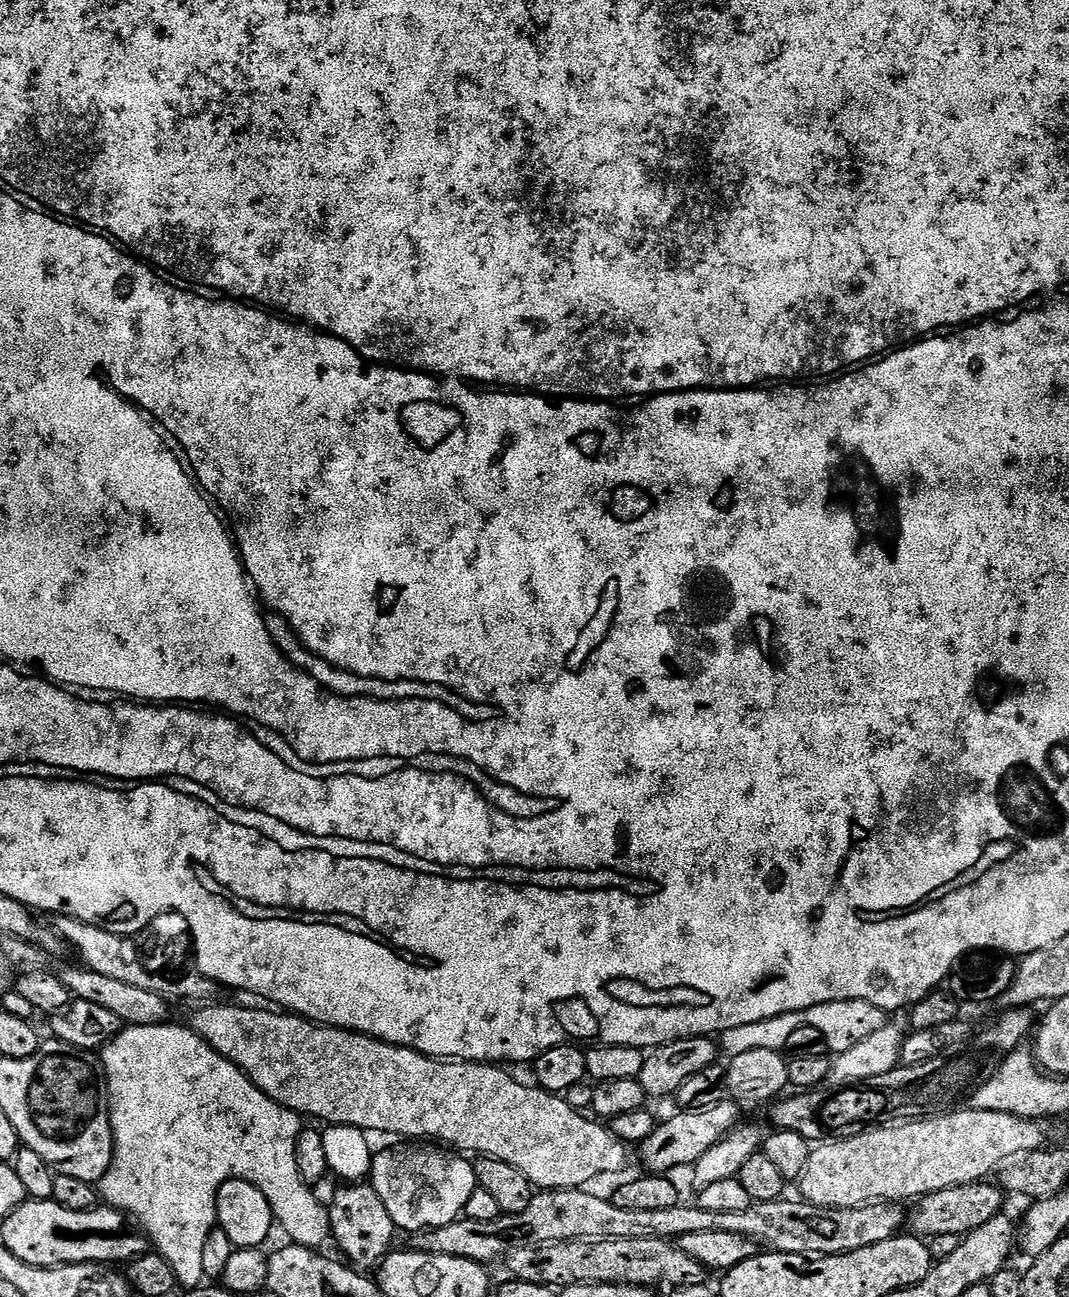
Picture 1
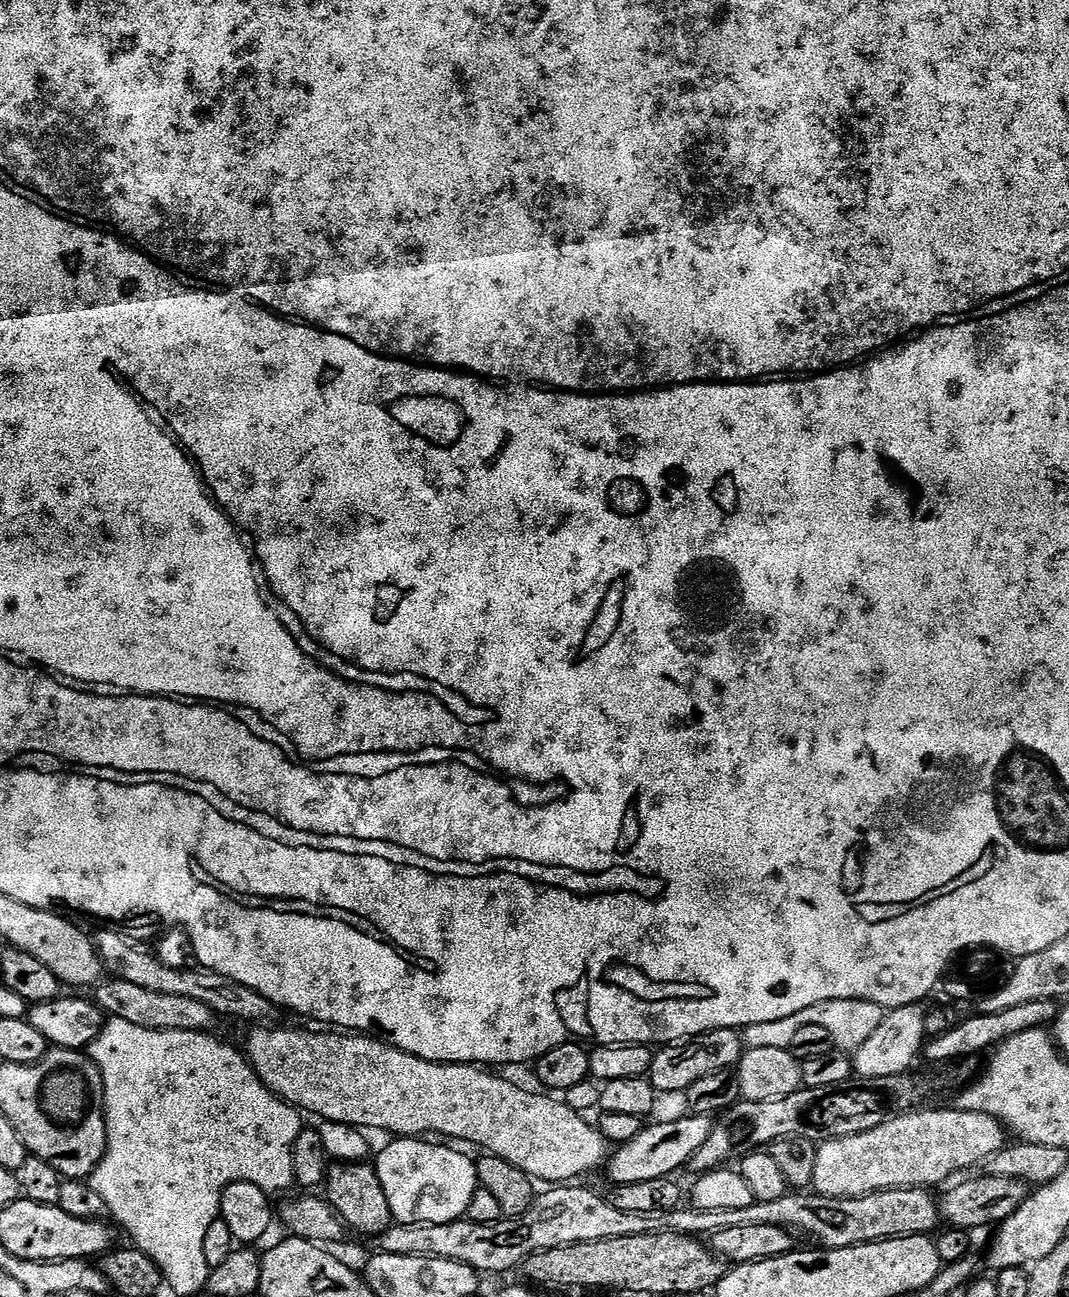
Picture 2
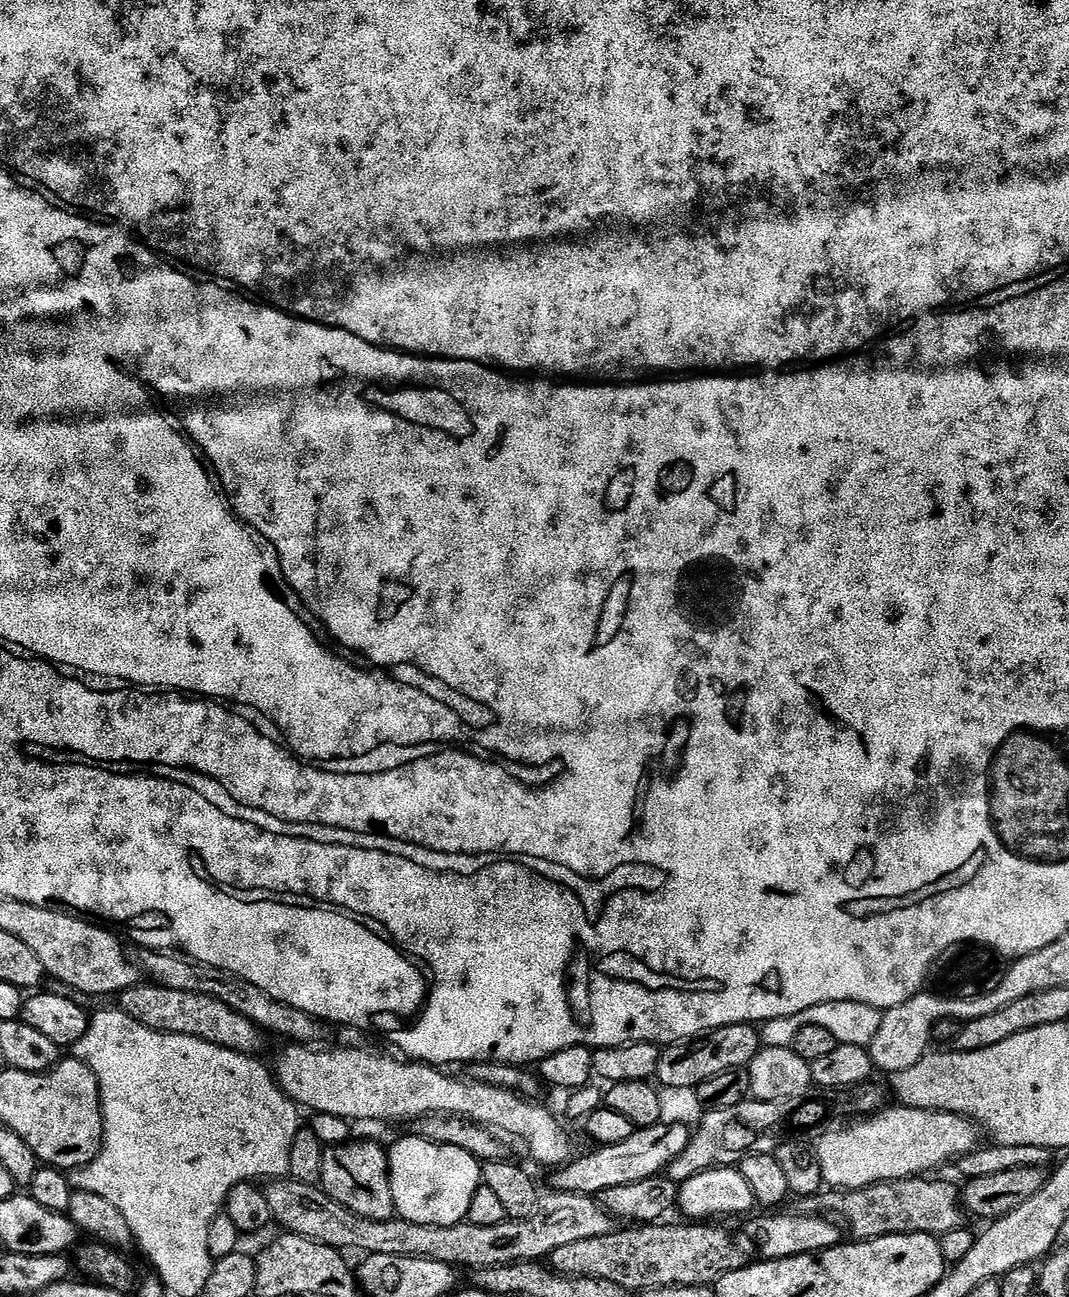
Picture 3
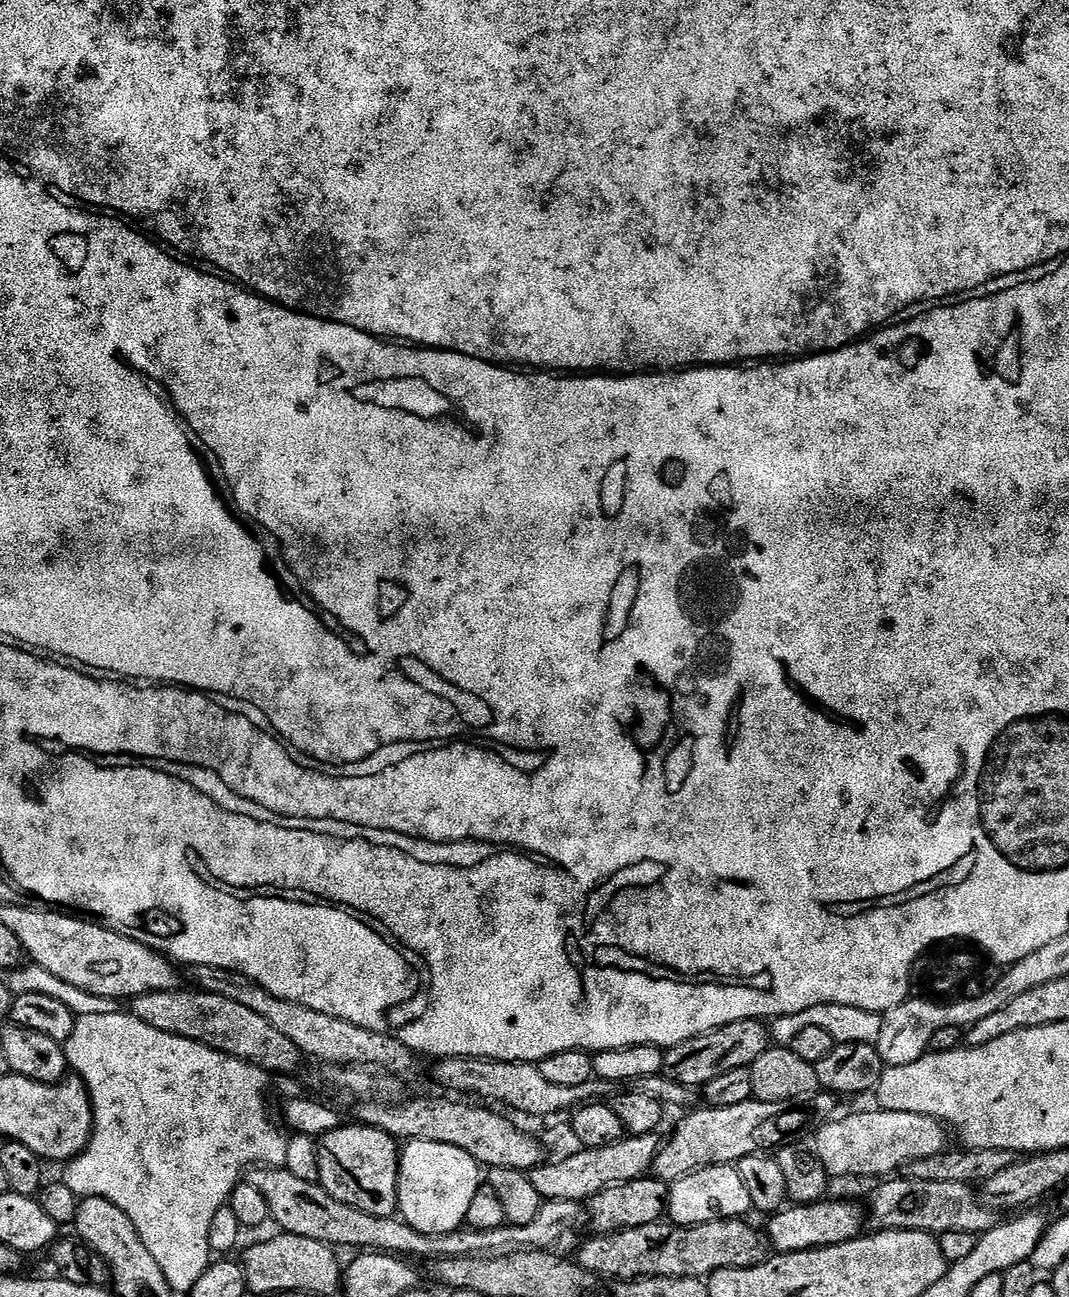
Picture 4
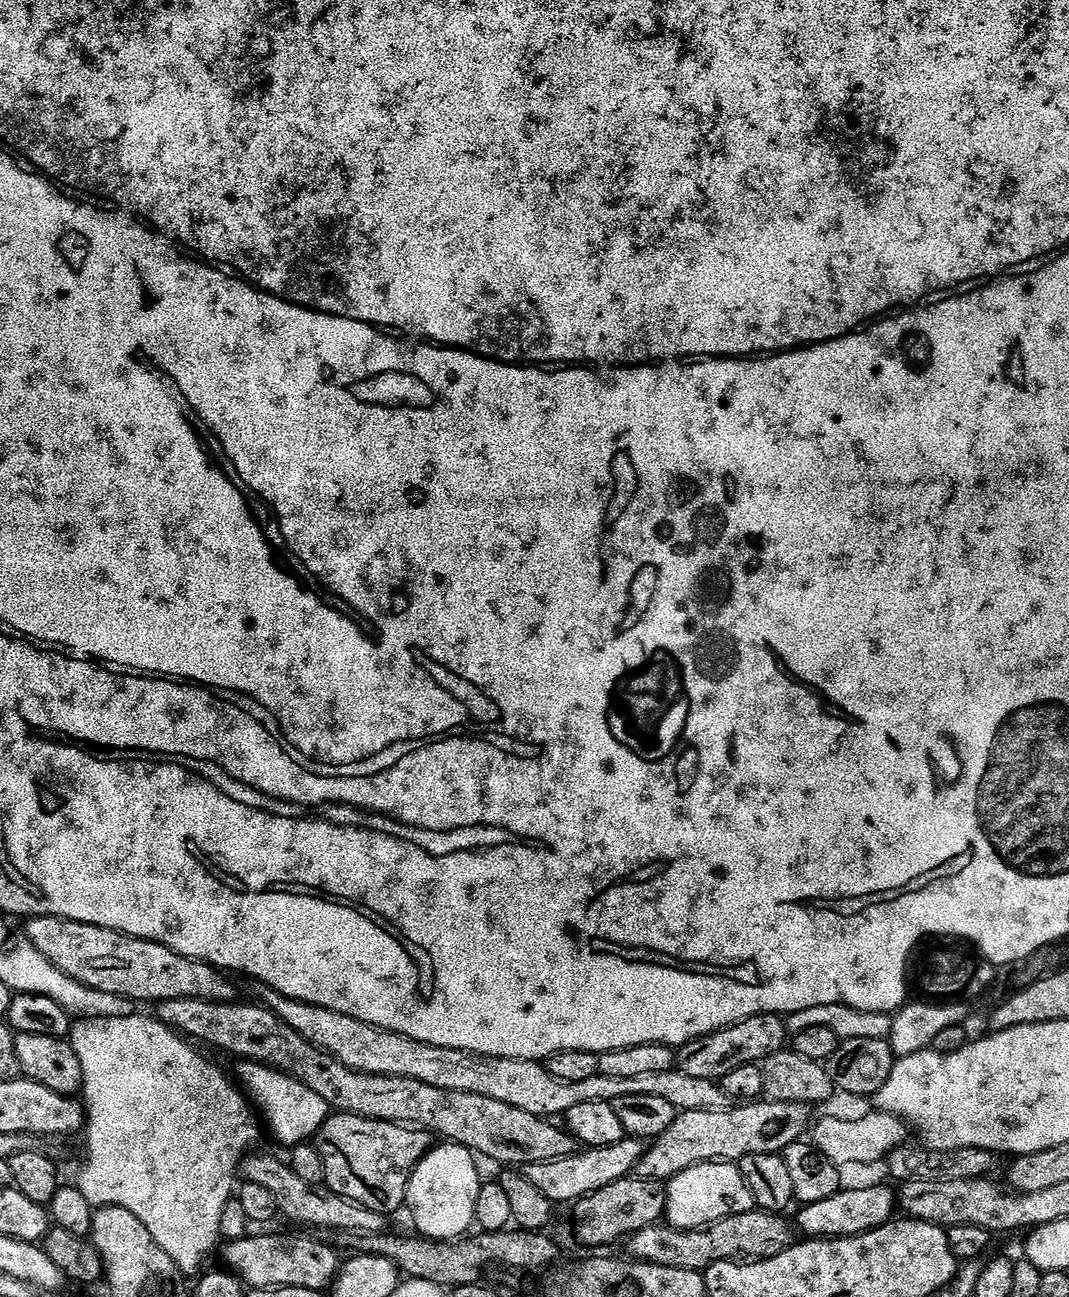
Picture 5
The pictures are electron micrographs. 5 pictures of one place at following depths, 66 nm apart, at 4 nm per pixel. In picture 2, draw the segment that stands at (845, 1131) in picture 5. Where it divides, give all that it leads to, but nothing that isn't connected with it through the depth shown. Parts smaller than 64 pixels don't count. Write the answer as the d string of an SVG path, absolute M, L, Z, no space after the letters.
M955 1106L949 1108L936 1108L931 1110L913 1110L905 1112L903 1116L894 1116L883 1122L873 1123L871 1126L865 1127L863 1130L853 1131L848 1136L840 1136L837 1140L828 1140L825 1144L821 1143L816 1149L818 1154L818 1162L814 1162L814 1178L812 1179L812 1188L822 1196L865 1196L871 1192L881 1192L887 1188L927 1188L931 1189L932 1184L940 1184L943 1180L951 1181L955 1172L964 1172L967 1168L983 1165L984 1161L990 1158L990 1154L994 1154L998 1150L1002 1150L1006 1146L1006 1129L994 1118L990 1118L986 1114L978 1114L977 1112L962 1112Z

